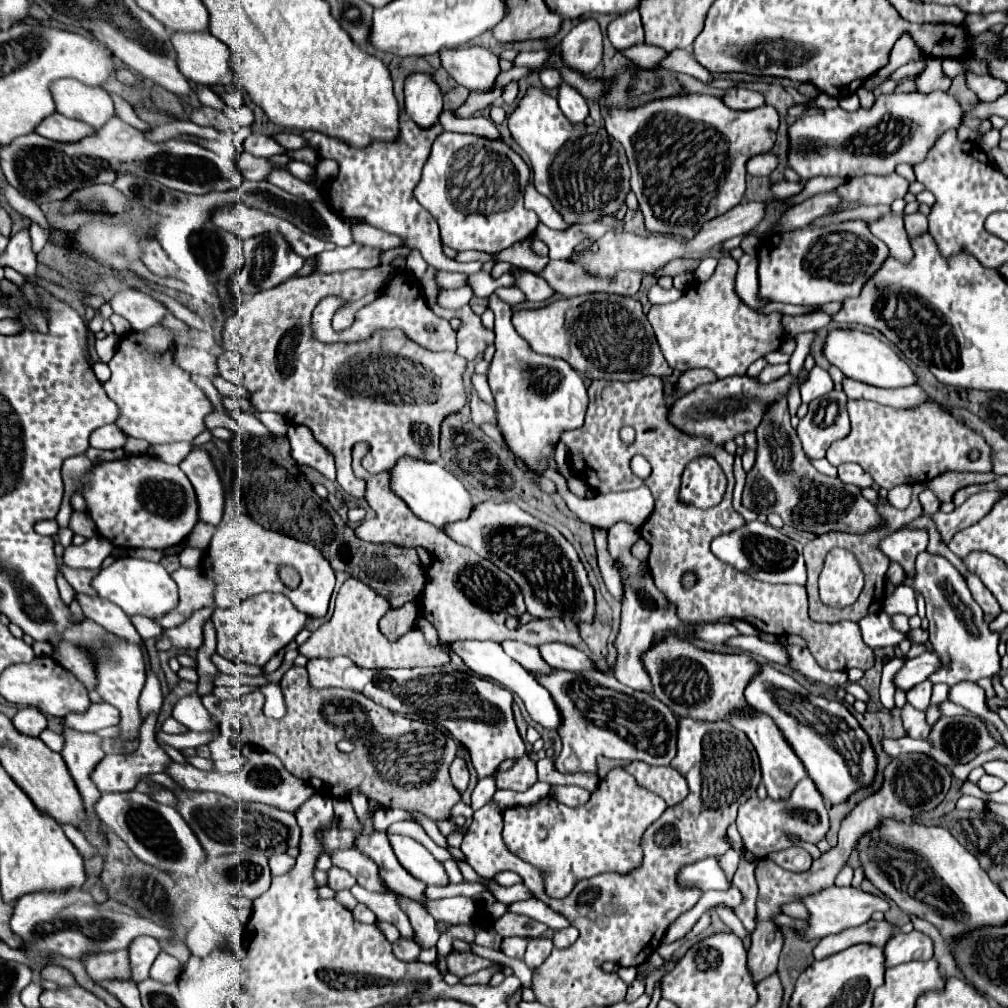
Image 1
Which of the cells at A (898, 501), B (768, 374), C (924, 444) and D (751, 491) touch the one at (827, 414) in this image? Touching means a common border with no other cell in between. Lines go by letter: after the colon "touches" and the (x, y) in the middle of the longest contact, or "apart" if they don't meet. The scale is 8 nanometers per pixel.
A: apart
B: apart
C: touches (847, 433)
D: touches (801, 443)

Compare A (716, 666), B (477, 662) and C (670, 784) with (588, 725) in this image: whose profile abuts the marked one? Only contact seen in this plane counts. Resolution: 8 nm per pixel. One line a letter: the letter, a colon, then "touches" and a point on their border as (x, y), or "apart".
A: touches (664, 704)
B: touches (551, 698)
C: touches (647, 763)

